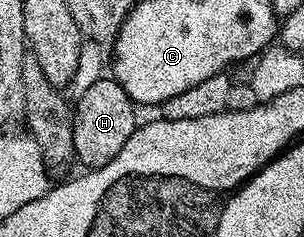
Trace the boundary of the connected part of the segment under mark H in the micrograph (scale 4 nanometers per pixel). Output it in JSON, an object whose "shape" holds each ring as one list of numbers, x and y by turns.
{"shape":[[102,76,86,92,82,92,74,102,74,113,72,116,72,127,74,128,74,152,76,162,88,170,97,170,126,145,126,140,136,131,138,119,136,119,137,107,131,96,116,83,115,77]]}

